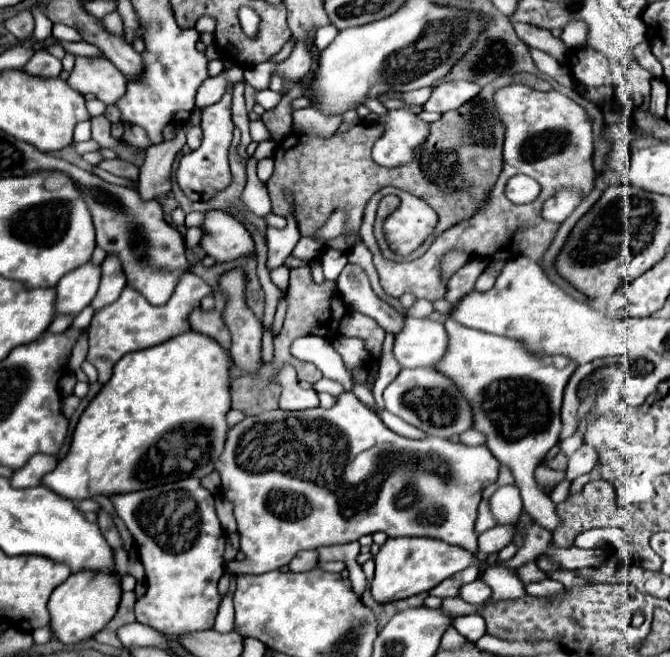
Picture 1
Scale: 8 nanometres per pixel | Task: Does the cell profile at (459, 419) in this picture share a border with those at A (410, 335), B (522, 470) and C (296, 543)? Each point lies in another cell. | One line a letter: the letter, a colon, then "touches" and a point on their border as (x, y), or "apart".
A: touches (419, 366)
B: touches (460, 391)
C: touches (439, 436)

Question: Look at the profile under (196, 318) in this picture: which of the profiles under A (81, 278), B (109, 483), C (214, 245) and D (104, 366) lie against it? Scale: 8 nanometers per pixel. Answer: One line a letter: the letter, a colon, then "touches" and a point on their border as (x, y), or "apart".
A: apart
B: touches (210, 337)
C: apart
D: touches (189, 315)

